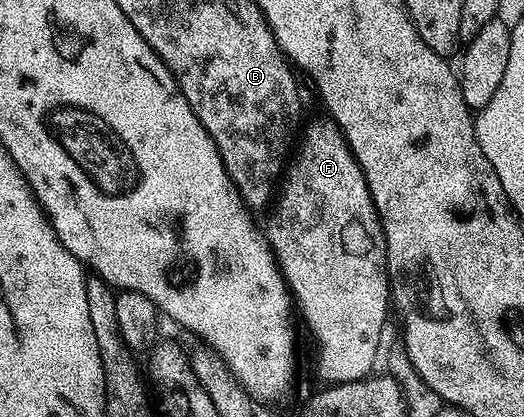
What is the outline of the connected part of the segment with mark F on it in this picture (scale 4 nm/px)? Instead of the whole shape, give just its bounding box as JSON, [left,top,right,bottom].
[267,118,391,385]

